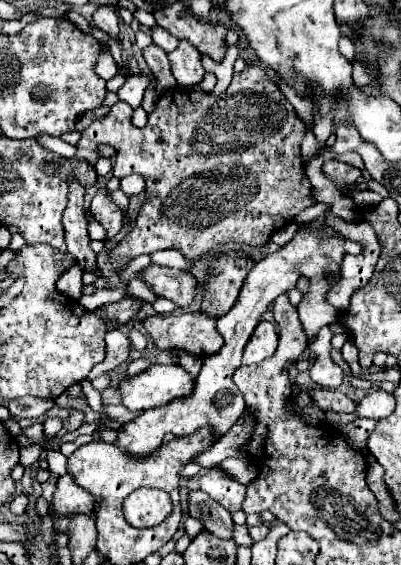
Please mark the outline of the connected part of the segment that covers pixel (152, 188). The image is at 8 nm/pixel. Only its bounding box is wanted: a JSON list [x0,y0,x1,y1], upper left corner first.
[75,66,315,272]

